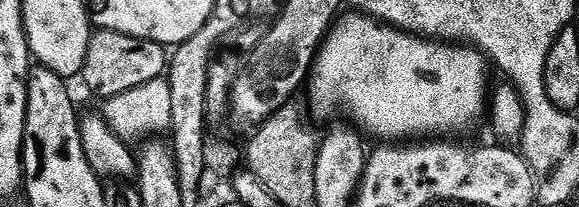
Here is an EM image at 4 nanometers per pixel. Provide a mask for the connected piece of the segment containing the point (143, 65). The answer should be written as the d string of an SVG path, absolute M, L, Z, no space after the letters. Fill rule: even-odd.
M99 29L91 34L81 81L87 84L89 92L96 93L99 99L106 99L133 91L133 87L141 87L150 81L158 81L168 72L168 68L168 50L157 42Z

